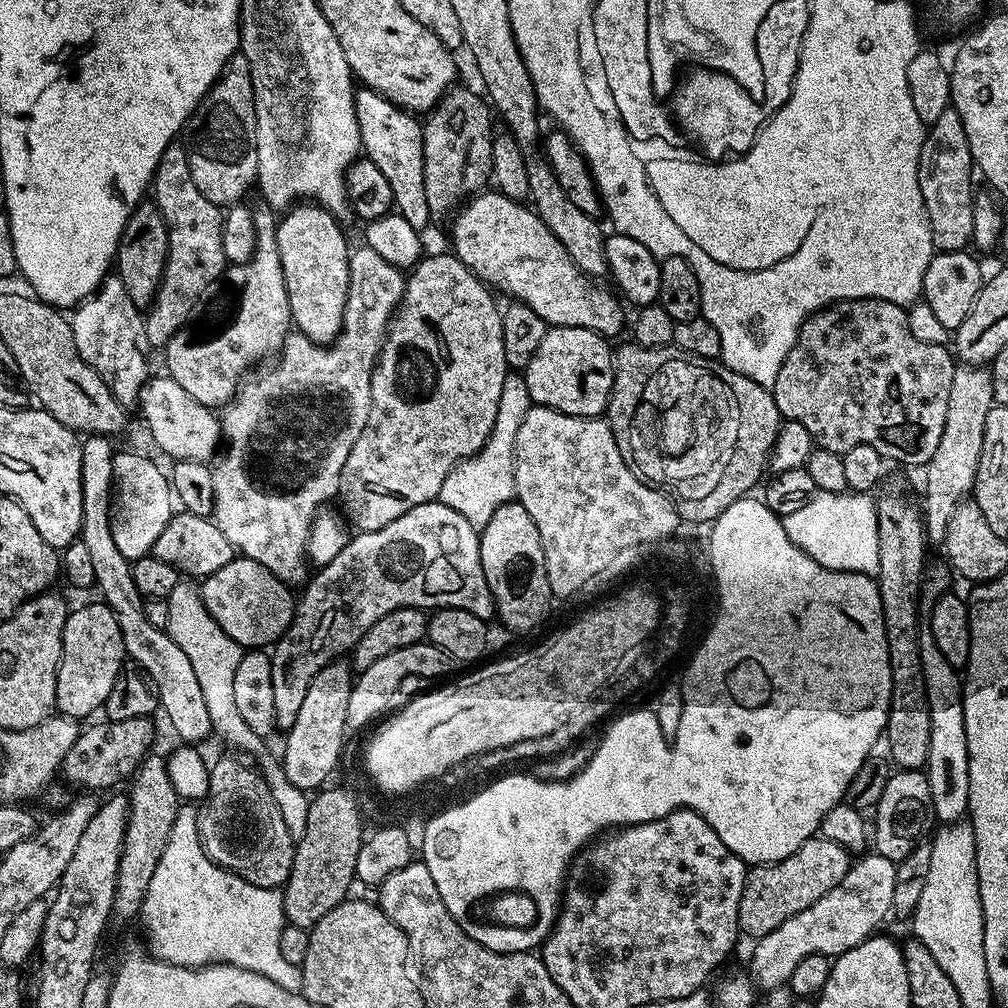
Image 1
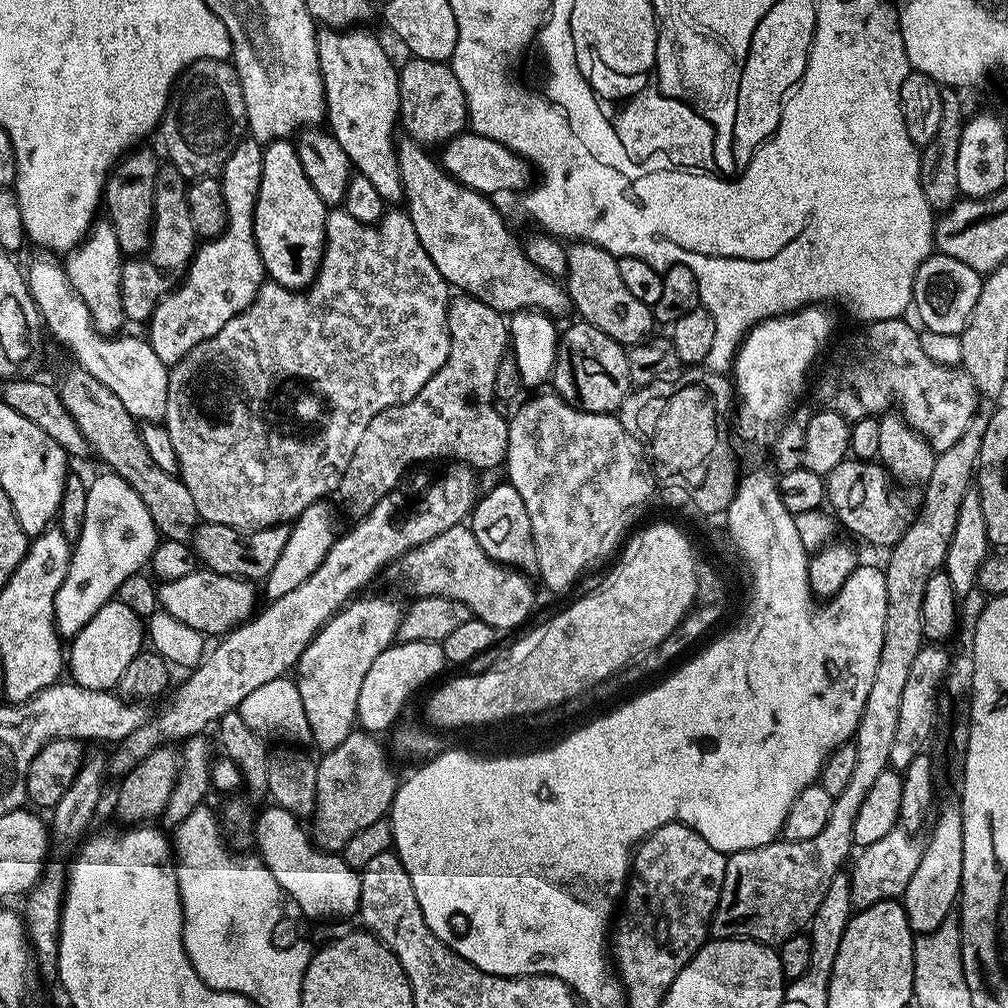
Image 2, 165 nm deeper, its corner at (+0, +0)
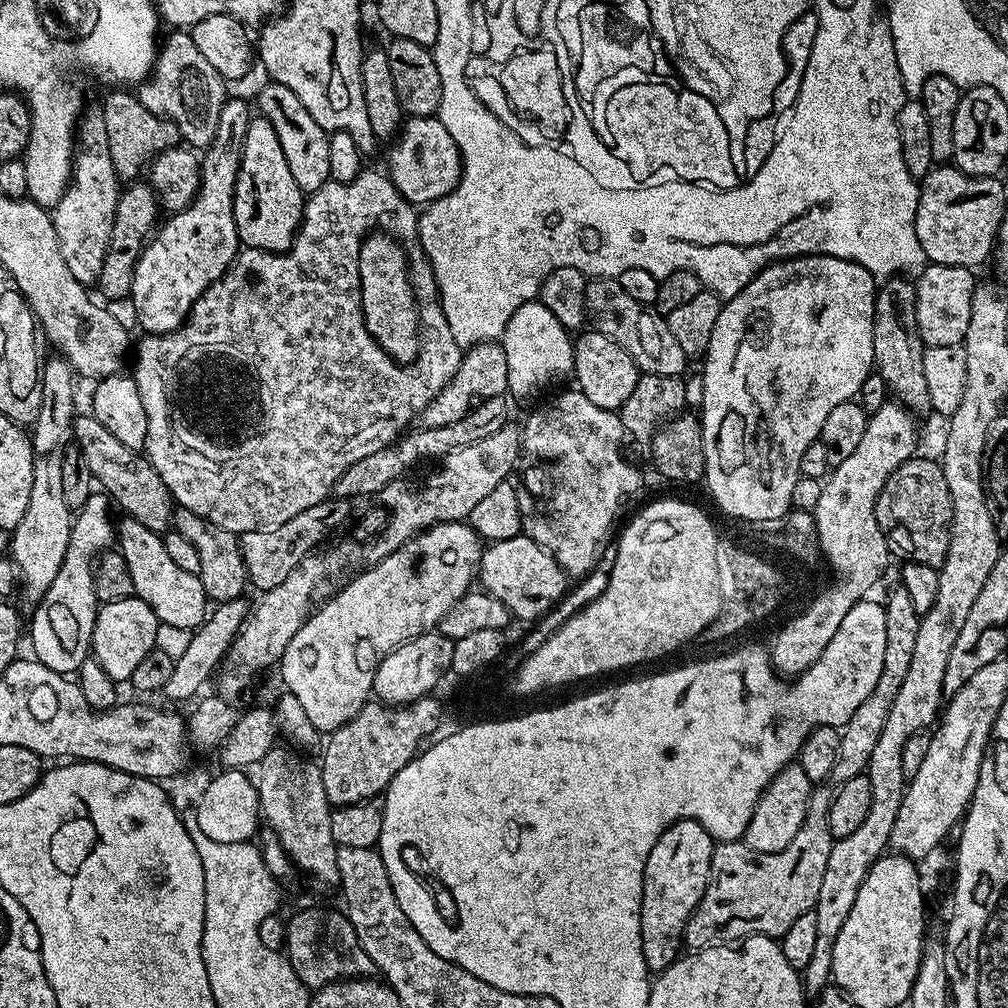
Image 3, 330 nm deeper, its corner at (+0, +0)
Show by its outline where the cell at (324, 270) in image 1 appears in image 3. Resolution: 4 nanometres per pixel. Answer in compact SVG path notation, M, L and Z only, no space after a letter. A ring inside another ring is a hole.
M253 115L248 121L244 145L240 148L240 169L232 199L234 226L241 245L267 252L284 252L291 248L300 221L304 219L305 199L305 193L290 175L290 166L286 166L274 126L270 126L265 116Z

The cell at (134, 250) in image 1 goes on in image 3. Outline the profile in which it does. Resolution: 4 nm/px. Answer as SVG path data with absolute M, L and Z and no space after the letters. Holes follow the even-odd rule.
M112 90L102 101L106 118L106 138L110 142L110 158L114 162L117 177L124 182L132 182L145 171L146 165L157 152L164 152L181 143L178 126L167 116L159 116L146 106L142 106L139 95L128 90Z

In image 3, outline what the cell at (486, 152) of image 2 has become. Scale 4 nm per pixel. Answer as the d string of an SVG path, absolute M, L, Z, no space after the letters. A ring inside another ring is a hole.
M408 116L403 121L398 135L391 141L392 149L388 152L388 168L386 175L391 180L393 186L400 191L400 196L409 201L413 206L427 206L432 201L442 198L455 190L456 184L460 180L460 151L450 138L450 130L442 126L442 122L435 116Z

